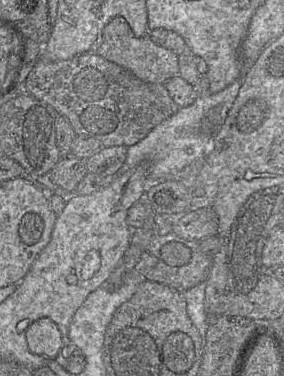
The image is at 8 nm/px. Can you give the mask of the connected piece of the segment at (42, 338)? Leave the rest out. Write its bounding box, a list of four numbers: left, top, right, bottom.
[26,318,62,359]

